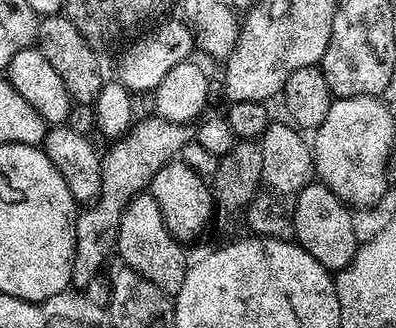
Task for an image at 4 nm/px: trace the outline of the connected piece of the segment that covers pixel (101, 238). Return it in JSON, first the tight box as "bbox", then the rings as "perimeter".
{"bbox":[71,116,197,290],"perimeter":[[[158,116],[134,121],[127,132],[114,139],[100,157],[100,190],[79,213],[76,220],[76,252],[72,262],[71,286],[83,290],[92,278],[100,275],[103,264],[116,249],[119,222],[123,210],[147,187],[155,174],[170,163],[183,146],[197,137],[197,124],[172,123]]]}

